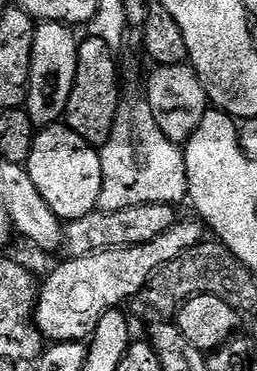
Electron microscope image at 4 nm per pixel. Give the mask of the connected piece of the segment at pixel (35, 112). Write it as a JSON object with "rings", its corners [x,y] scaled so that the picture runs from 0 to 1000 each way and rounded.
{"rings":[[[148,59],[132,75],[121,186],[93,296],[144,345],[202,342],[249,318],[300,194],[304,102],[265,65]]]}

